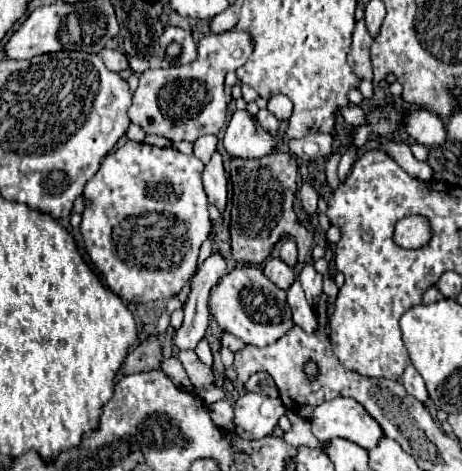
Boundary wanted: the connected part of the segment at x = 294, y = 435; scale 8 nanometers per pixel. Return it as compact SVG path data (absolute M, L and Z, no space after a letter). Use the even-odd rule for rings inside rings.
M286 409L286 417L292 423L292 429L282 433L282 439L286 443L295 447L302 445L316 447L318 445L316 439L314 439L314 435L312 435L310 420L300 417L298 413L290 413L290 409Z

